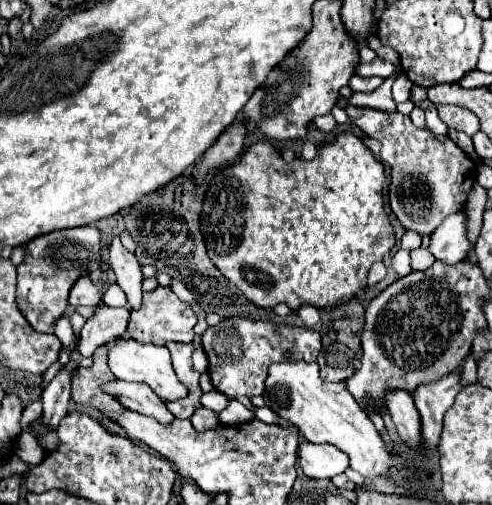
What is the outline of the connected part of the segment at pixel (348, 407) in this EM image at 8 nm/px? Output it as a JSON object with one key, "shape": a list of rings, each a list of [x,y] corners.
{"shape":[[[281,362],[269,366],[263,392],[265,404],[283,420],[291,422],[305,440],[313,444],[335,444],[351,458],[351,468],[365,478],[383,478],[393,472],[399,460],[385,450],[385,442],[369,420],[367,412],[355,402],[343,382],[329,384],[319,378],[317,362]]]}

